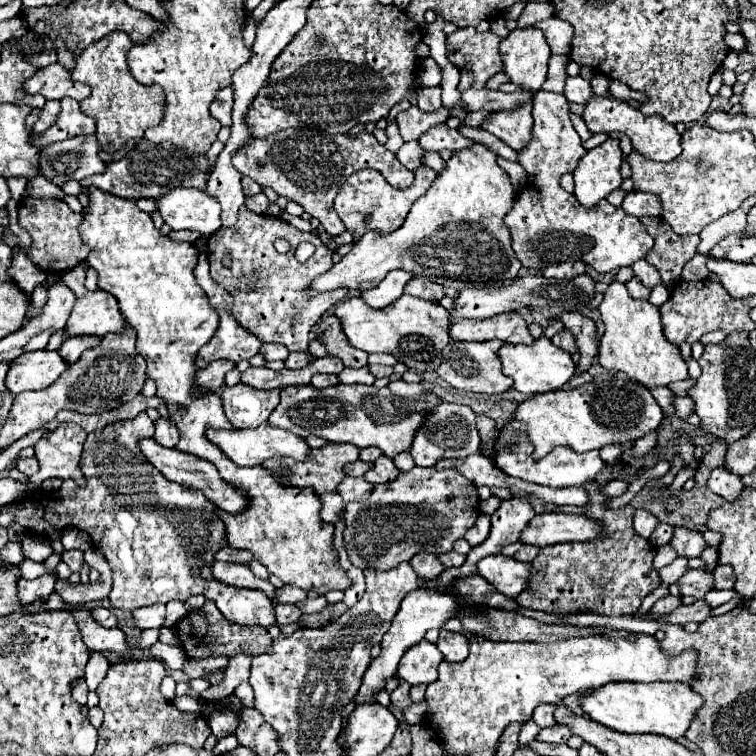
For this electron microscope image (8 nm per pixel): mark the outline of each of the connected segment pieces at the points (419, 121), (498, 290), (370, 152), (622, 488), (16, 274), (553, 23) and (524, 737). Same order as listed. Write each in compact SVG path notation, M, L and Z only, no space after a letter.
M411 105L407 111L401 111L397 115L397 125L399 125L399 133L405 141L413 141L417 139L423 131L431 129L437 123L445 123L449 119L451 111L447 107L441 107L433 113L425 113L421 109L417 109L417 105Z
M525 275L513 279L509 285L485 287L485 289L461 289L453 299L453 309L449 313L449 323L457 323L461 319L489 319L499 313L517 311L521 307L549 307L555 313L581 311L595 295L595 281L589 275L575 277L571 281L563 279L547 279L541 275Z
M285 129L273 133L271 137L253 137L251 145L243 145L231 163L241 175L255 179L261 187L271 187L279 195L299 203L311 217L319 219L329 235L339 235L345 231L345 225L333 209L333 199L345 179L361 169L375 169L383 173L385 181L395 189L405 189L413 183L413 173L405 169L395 153L387 151L377 143L373 133L361 131L357 135L333 135L319 129Z
M613 479L611 483L601 485L601 493L607 495L607 497L619 497L619 495L623 495L625 491L627 491L627 483L621 481L621 479Z
M17 253L17 255L13 257L13 263L11 263L11 267L9 267L9 275L15 279L15 283L17 283L25 293L31 293L31 291L35 289L35 285L41 285L41 283L47 279L47 275L45 275L41 269L37 269L37 267L29 261L29 257L27 257L25 253Z
M551 17L551 19L539 21L537 27L545 33L553 55L569 55L571 39L573 39L573 27L567 21L561 21L559 17Z
M527 721L527 723L525 723L525 727L521 729L519 743L521 743L521 745L527 745L527 743L535 741L535 739L537 739L537 735L539 735L539 731L541 731L541 729L539 729L533 721Z

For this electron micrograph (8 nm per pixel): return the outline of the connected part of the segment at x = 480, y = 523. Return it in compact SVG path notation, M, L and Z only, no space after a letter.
M479 515L477 523L475 523L467 533L465 533L467 543L469 543L471 547L481 545L481 543L487 539L489 529L491 529L491 517L489 517L489 515Z

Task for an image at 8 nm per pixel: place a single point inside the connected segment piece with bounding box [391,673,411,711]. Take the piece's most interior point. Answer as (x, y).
(400, 696)

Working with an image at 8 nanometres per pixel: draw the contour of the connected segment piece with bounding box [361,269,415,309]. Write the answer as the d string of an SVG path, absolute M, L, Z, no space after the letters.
M393 269L387 273L387 277L375 287L375 289L367 289L361 293L361 299L375 307L375 309L383 309L387 305L391 305L393 301L397 301L403 295L405 285L415 277L415 273L411 271L403 271L403 269Z

